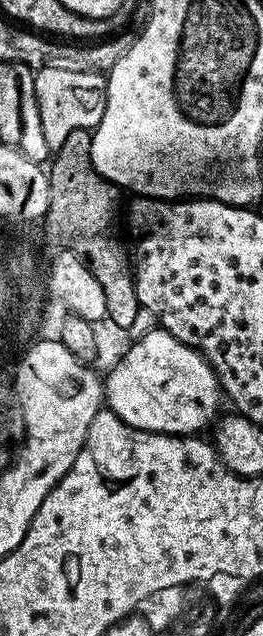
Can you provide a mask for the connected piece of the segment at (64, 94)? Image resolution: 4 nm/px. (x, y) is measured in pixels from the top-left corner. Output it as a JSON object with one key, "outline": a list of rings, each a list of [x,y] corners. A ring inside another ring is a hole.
{"outline":[[[39,68],[35,72],[35,98],[39,102],[39,122],[43,126],[43,138],[47,138],[47,146],[55,150],[63,146],[63,142],[75,130],[96,128],[103,118],[103,110],[107,102],[106,77],[100,72],[80,72],[66,68]]]}

